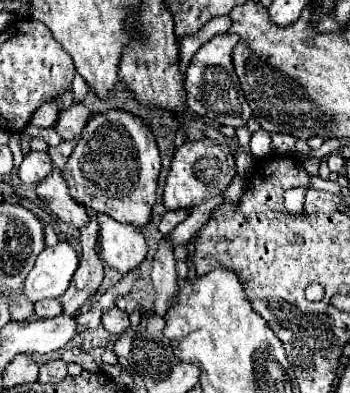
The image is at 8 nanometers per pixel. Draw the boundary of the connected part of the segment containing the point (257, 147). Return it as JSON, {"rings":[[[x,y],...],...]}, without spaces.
{"rings":[[[258,129],[256,133],[252,133],[250,151],[258,159],[264,159],[266,155],[270,155],[270,133],[264,129]]]}

